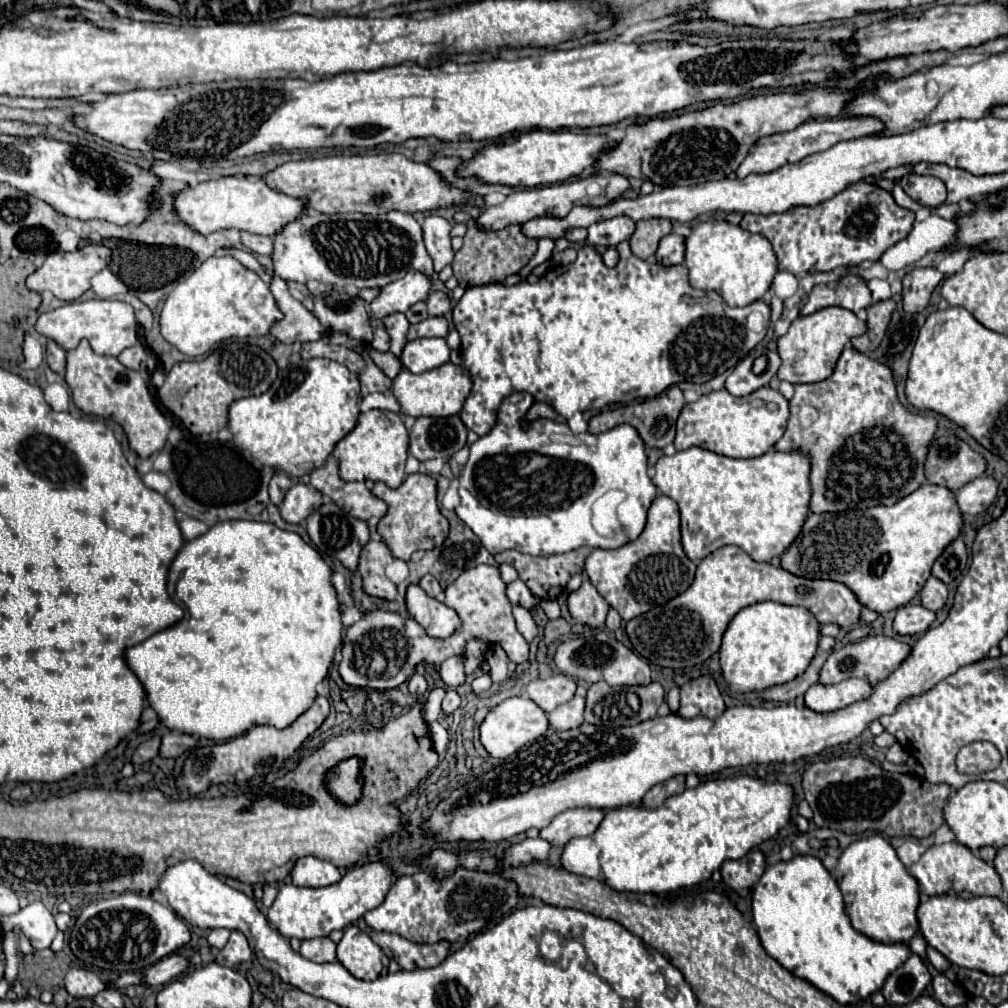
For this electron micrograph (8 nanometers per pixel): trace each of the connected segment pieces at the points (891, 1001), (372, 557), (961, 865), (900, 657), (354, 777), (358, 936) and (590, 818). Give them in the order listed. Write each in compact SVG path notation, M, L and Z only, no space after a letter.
M911 955L899 969L895 969L881 993L887 1001L887 1005L909 1005L913 1003L921 993L923 989L927 987L927 983L931 981L931 975L925 967L925 963L921 961L919 955Z
M375 539L365 545L361 551L359 561L359 573L363 577L363 591L371 597L379 597L385 601L393 601L397 597L397 587L393 581L387 579L385 567L393 561L393 555L389 547Z
M957 841L929 847L908 871L917 879L920 891L929 896L943 895L949 893L951 889L955 893L969 891L971 895L989 895L989 897L1001 893L1001 879L997 877L993 865L987 865L983 859L975 857L965 845Z
M869 633L867 637L863 637L855 643L849 643L843 649L831 653L821 669L819 681L829 685L829 683L837 683L837 681L843 681L849 677L859 677L859 679L867 679L871 683L871 687L875 687L879 681L887 679L889 673L893 673L909 657L909 653L911 653L911 645L897 641L893 637Z
M347 757L329 769L325 783L331 797L343 805L355 805L361 797L361 765L359 757Z
M349 925L337 943L337 961L357 979L377 979L383 969L381 957L381 947L373 943L371 937L357 925Z
M569 809L557 815L545 829L541 829L539 837L555 847L563 847L575 837L593 835L601 823L601 817L603 811L599 809Z

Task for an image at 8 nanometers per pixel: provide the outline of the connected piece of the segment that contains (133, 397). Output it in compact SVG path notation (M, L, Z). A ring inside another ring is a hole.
M81 341L77 349L67 351L65 381L73 393L73 403L87 415L111 417L113 421L117 421L129 439L129 447L139 457L145 459L163 449L171 427L153 403L147 389L147 381L141 373L123 367L115 357L93 353L89 341Z

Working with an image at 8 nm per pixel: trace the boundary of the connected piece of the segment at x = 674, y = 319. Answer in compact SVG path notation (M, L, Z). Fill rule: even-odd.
M623 241L617 245L617 253L619 253L619 263L615 267L607 267L603 263L603 255L593 247L593 245L583 245L579 249L579 257L575 259L575 263L569 265L557 265L553 269L549 269L537 283L527 283L521 281L513 287L505 287L501 283L491 283L491 285L481 285L481 287L469 287L465 289L465 295L459 299L459 303L453 307L453 323L461 335L461 359L463 359L463 367L469 371L471 375L471 391L463 403L461 409L461 419L467 425L467 429L475 431L479 437L487 435L491 431L491 427L495 427L497 423L497 411L499 405L503 401L503 397L511 395L511 391L525 391L531 393L537 401L545 401L547 405L551 405L557 413L561 413L565 419L571 417L577 411L587 411L587 409L601 409L605 405L611 403L619 403L625 397L633 397L633 399L643 399L643 397L655 397L659 393L663 393L669 385L681 383L681 381L689 381L689 383L705 383L709 379L713 379L715 375L721 375L729 369L733 369L761 339L763 335L759 333L751 333L745 329L745 319L751 311L759 311L763 313L765 319L769 319L769 305L765 305L763 301L755 301L751 305L745 307L729 307L725 305L725 301L715 293L715 291L703 291L703 289L695 289L689 285L689 279L685 275L685 265L661 265L661 263L649 263L643 261L639 257L635 257L629 249L629 243Z

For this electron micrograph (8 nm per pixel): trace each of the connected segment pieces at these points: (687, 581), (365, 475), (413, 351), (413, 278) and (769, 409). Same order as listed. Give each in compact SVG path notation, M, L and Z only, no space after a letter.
M657 495L649 507L647 525L635 541L611 551L593 549L585 559L585 575L623 621L647 613L655 605L671 601L691 585L695 563L689 561L681 549L679 523L677 503L665 495Z
M371 409L361 413L357 425L337 443L339 475L343 481L383 481L387 487L397 487L405 479L405 461L409 451L409 433L401 415L393 411Z
M413 339L407 341L401 353L401 363L411 373L423 373L449 363L449 347L445 339Z
M407 273L403 279L389 283L367 305L371 319L383 319L391 313L405 313L417 301L425 301L431 281L423 273Z
M761 387L747 397L733 397L727 389L719 389L699 397L695 403L687 403L681 409L677 419L677 437L673 443L677 451L697 445L735 459L759 457L773 449L773 445L781 439L787 419L789 401L771 387Z

